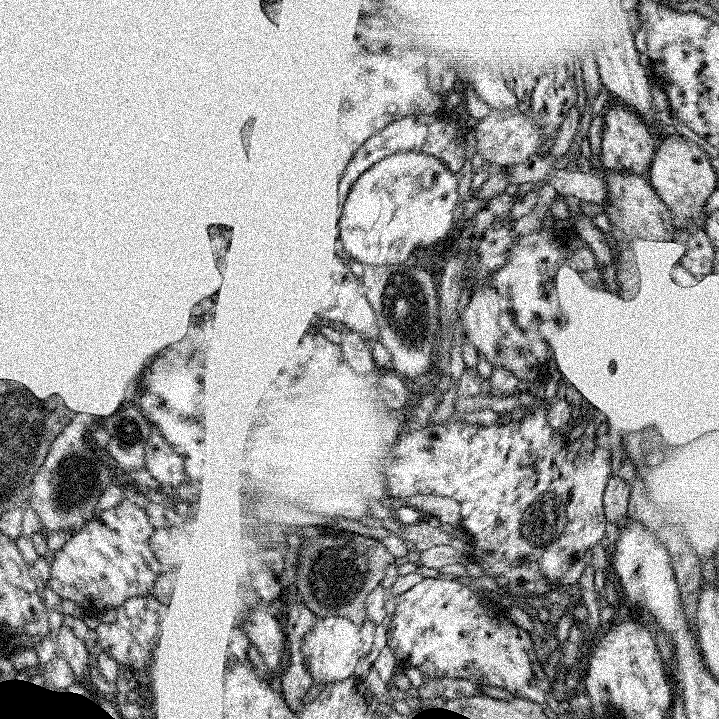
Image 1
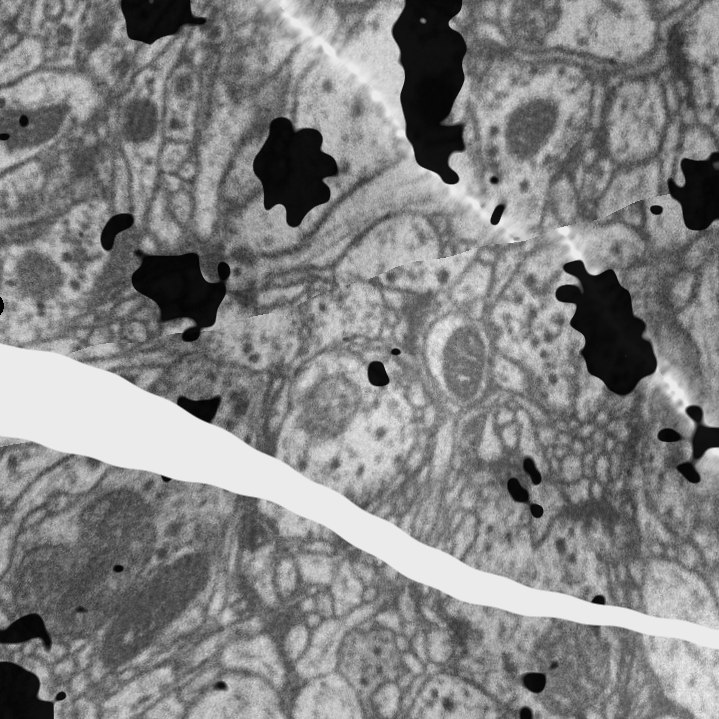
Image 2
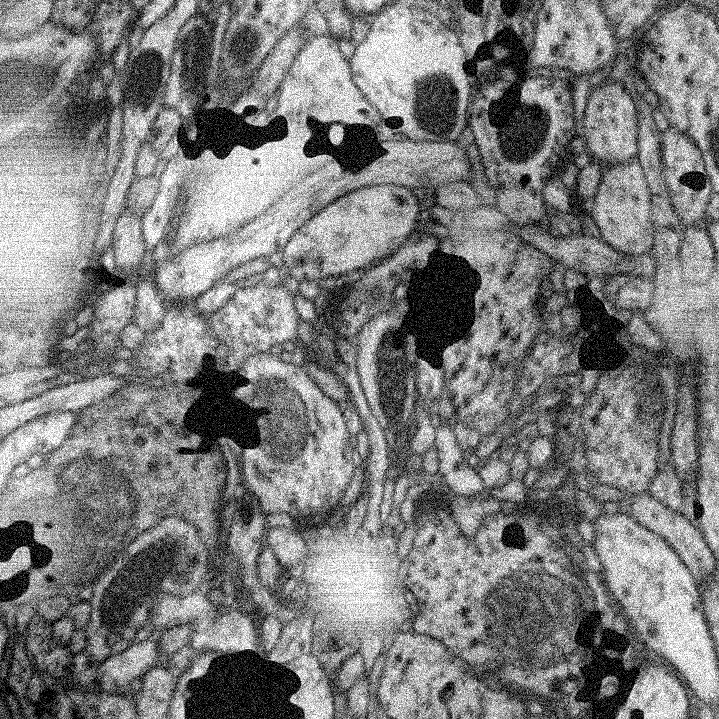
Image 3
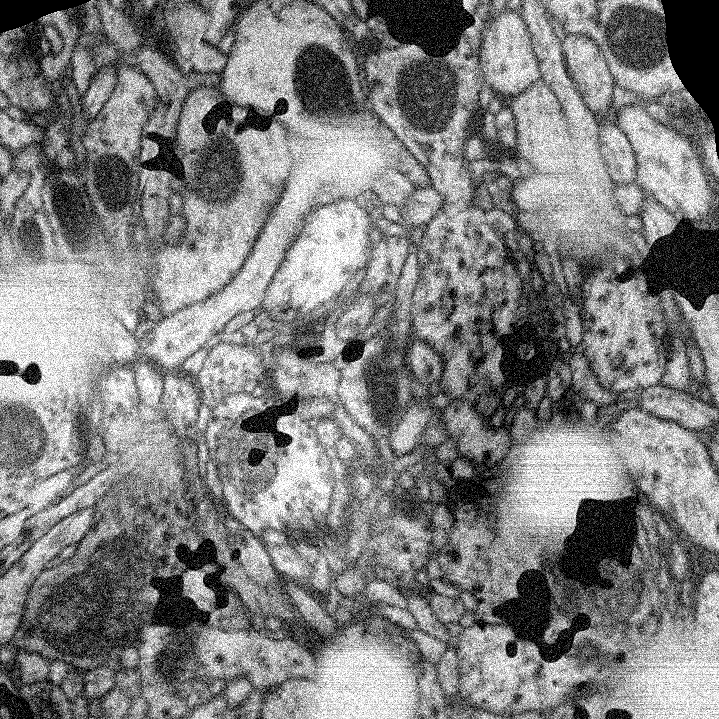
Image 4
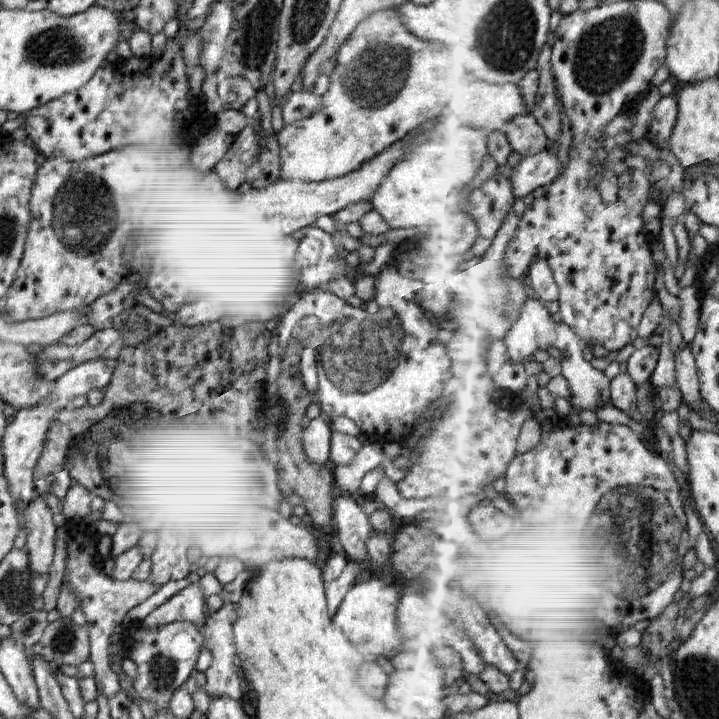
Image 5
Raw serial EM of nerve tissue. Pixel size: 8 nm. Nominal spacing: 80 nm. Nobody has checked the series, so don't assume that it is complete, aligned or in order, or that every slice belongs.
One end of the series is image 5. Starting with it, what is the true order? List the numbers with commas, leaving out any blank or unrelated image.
5, 4, 3, 2, 1

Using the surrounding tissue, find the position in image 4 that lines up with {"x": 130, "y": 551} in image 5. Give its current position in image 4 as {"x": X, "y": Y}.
{"x": 102, "y": 703}

